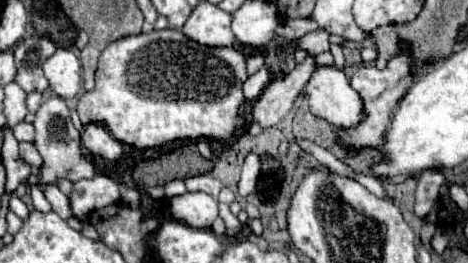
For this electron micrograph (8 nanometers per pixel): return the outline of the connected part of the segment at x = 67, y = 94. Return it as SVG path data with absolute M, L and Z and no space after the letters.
M59 48L51 58L45 60L43 72L53 92L61 98L75 98L81 90L83 68L79 58L65 48Z

